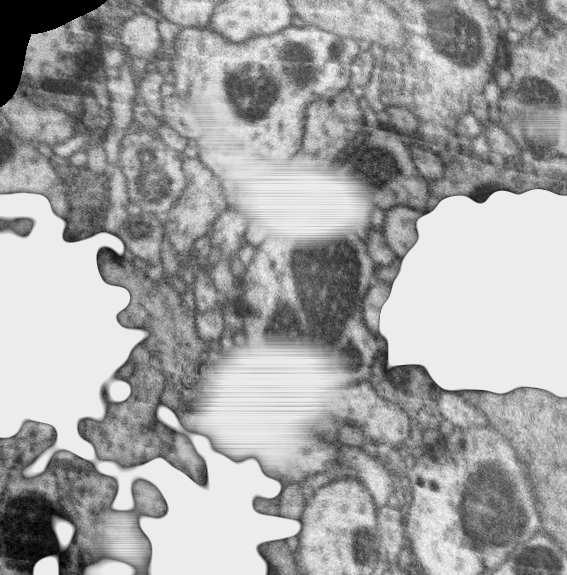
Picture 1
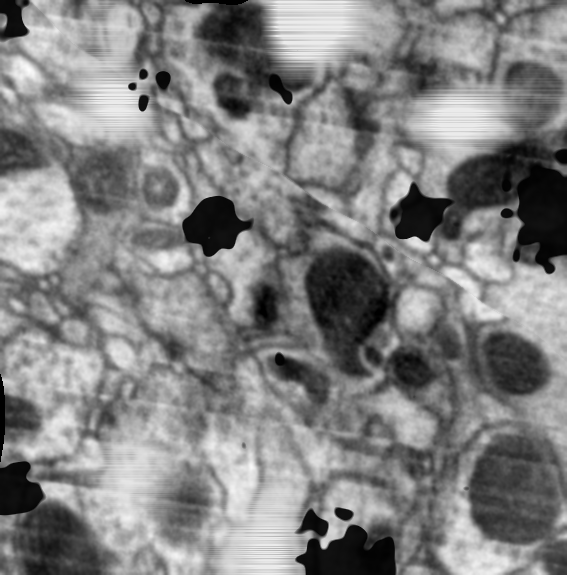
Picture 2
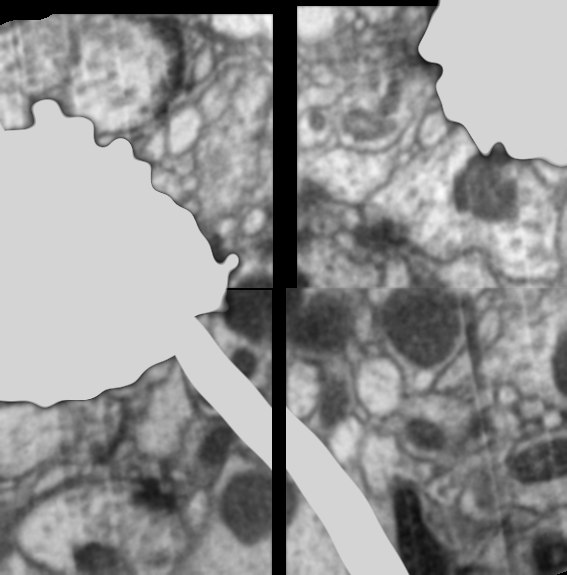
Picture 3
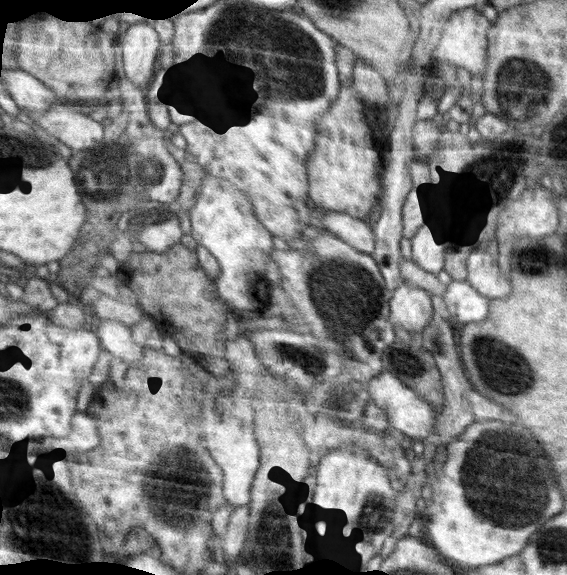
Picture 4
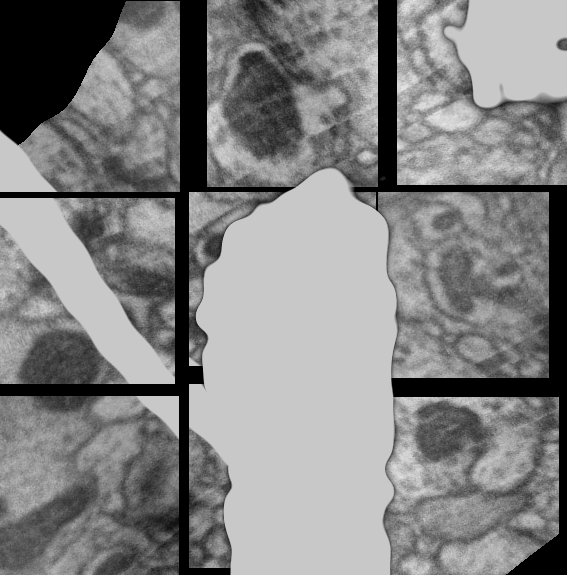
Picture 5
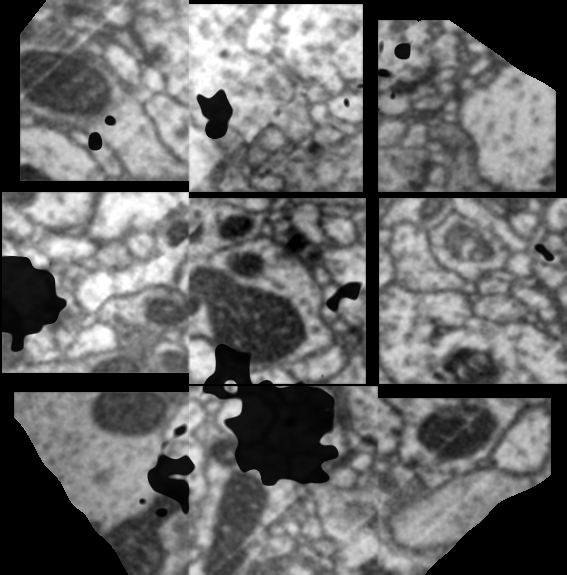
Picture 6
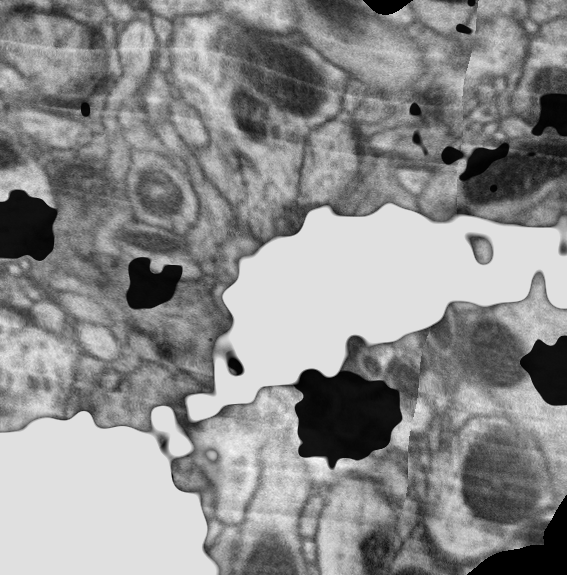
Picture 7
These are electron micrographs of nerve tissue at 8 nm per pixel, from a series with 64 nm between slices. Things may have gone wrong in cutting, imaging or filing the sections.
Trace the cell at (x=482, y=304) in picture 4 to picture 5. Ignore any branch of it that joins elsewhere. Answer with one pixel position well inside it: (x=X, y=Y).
(x=117, y=401)

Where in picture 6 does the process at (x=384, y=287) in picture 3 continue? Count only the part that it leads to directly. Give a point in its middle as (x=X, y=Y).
(x=318, y=367)

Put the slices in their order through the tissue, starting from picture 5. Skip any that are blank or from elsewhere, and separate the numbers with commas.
5, 3, 1, 6, 7, 2, 4

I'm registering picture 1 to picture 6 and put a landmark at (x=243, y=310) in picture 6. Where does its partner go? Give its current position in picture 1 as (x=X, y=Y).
(x=321, y=300)

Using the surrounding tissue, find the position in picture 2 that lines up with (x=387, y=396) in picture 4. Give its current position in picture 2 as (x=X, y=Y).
(x=394, y=410)

